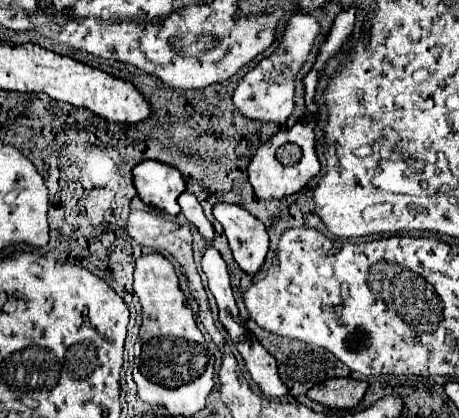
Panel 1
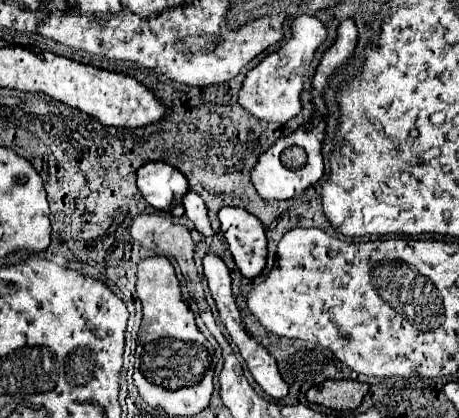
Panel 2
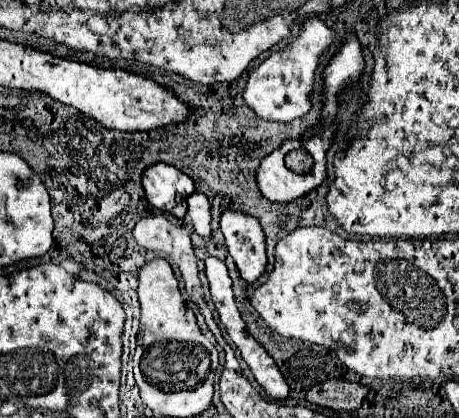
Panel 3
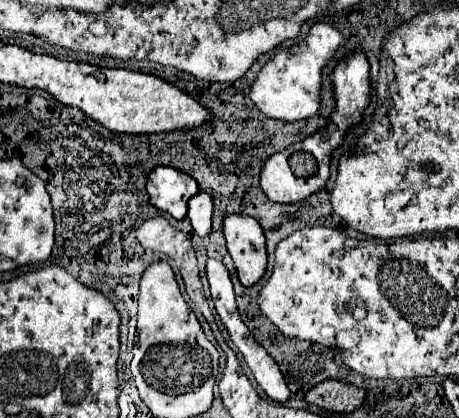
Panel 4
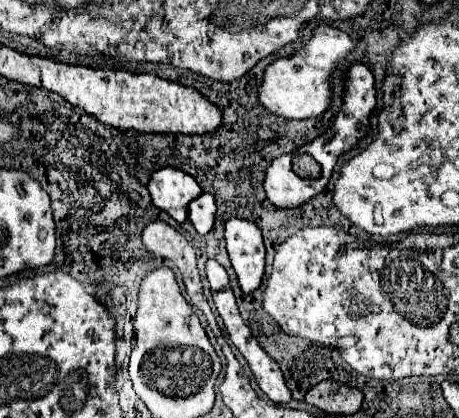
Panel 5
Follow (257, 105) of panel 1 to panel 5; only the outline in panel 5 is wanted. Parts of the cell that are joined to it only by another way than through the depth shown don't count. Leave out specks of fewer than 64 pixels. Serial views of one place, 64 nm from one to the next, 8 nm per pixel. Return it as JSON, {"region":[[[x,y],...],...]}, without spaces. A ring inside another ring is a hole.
{"region":[[[320,24],[318,28],[314,28],[312,38],[296,54],[278,58],[266,66],[262,84],[258,86],[260,104],[268,112],[286,120],[306,120],[324,114],[330,106],[330,72],[352,50],[354,42],[346,32],[328,24]]]}

